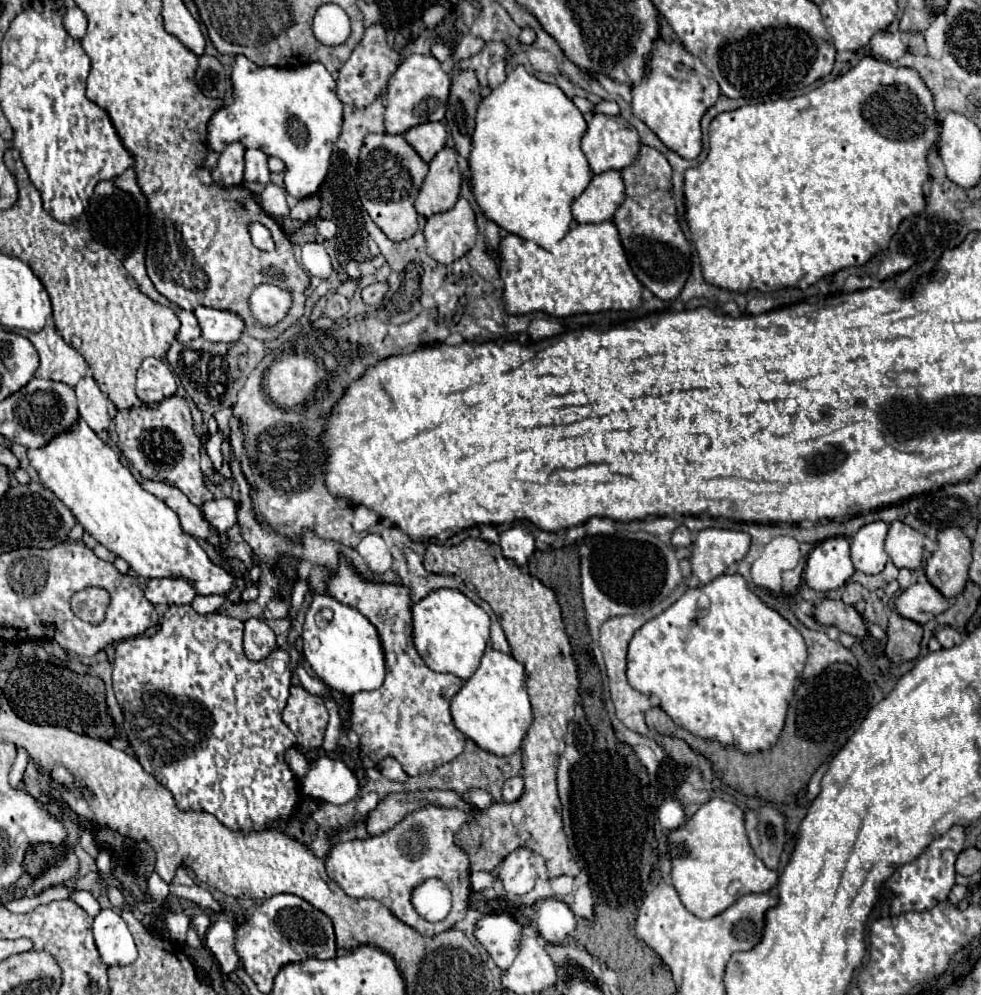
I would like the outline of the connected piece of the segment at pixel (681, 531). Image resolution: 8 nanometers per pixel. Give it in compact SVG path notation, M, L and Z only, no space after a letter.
M679 526L679 528L673 532L671 544L673 544L673 546L677 546L677 548L691 546L691 532L689 532L685 526Z

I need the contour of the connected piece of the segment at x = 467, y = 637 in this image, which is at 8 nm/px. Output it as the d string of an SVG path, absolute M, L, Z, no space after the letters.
M431 590L413 606L413 642L419 656L435 672L449 672L467 680L481 662L489 644L489 616L459 590Z

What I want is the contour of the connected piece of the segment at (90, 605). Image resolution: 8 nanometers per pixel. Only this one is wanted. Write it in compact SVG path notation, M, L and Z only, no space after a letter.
M87 588L87 590L83 590L83 592L79 592L71 598L71 610L81 620L87 620L87 622L93 622L93 624L101 622L101 620L97 620L97 614L95 614L95 598L99 598L103 594L105 592L101 588Z

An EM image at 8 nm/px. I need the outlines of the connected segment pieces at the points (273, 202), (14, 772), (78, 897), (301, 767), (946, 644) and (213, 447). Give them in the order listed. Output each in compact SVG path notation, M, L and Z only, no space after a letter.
M267 184L263 194L261 194L261 206L263 210L267 210L267 214L275 216L275 218L283 218L289 214L289 206L285 202L285 190L275 186L275 184Z
M20 749L17 751L15 762L9 773L9 781L12 787L16 788L22 780L28 760L29 756L25 750Z
M75 890L71 896L69 896L69 900L73 900L75 904L79 904L83 910L87 910L87 914L91 914L91 916L97 916L99 914L99 904L97 904L97 900L89 894L89 892L83 892L83 890Z
M291 748L291 750L287 750L285 752L285 756L283 756L283 760L287 762L287 766L295 772L295 776L305 776L305 772L307 772L307 758L301 754L301 752L297 752L295 748Z
M939 626L935 632L935 638L939 640L939 644L943 648L951 648L951 646L957 646L961 642L961 634L951 626Z
M217 432L217 434L213 434L213 436L207 440L207 444L205 444L205 446L207 446L207 454L209 454L209 458L211 458L215 470L219 470L221 464L223 464L221 442L223 442L223 436L221 436L221 432Z

